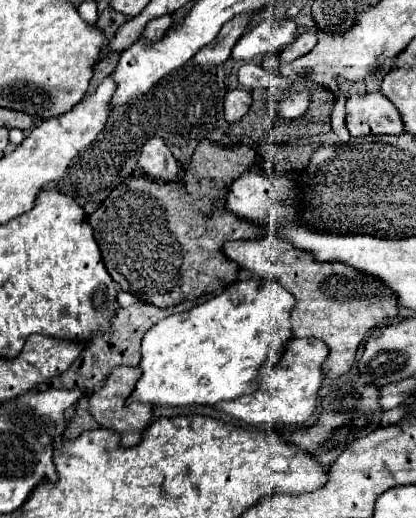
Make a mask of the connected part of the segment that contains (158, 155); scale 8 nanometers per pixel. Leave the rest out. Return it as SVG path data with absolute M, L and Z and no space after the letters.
M161 137L147 139L139 155L139 167L151 179L161 179L161 181L171 181L179 173L179 163L171 155L169 147Z

